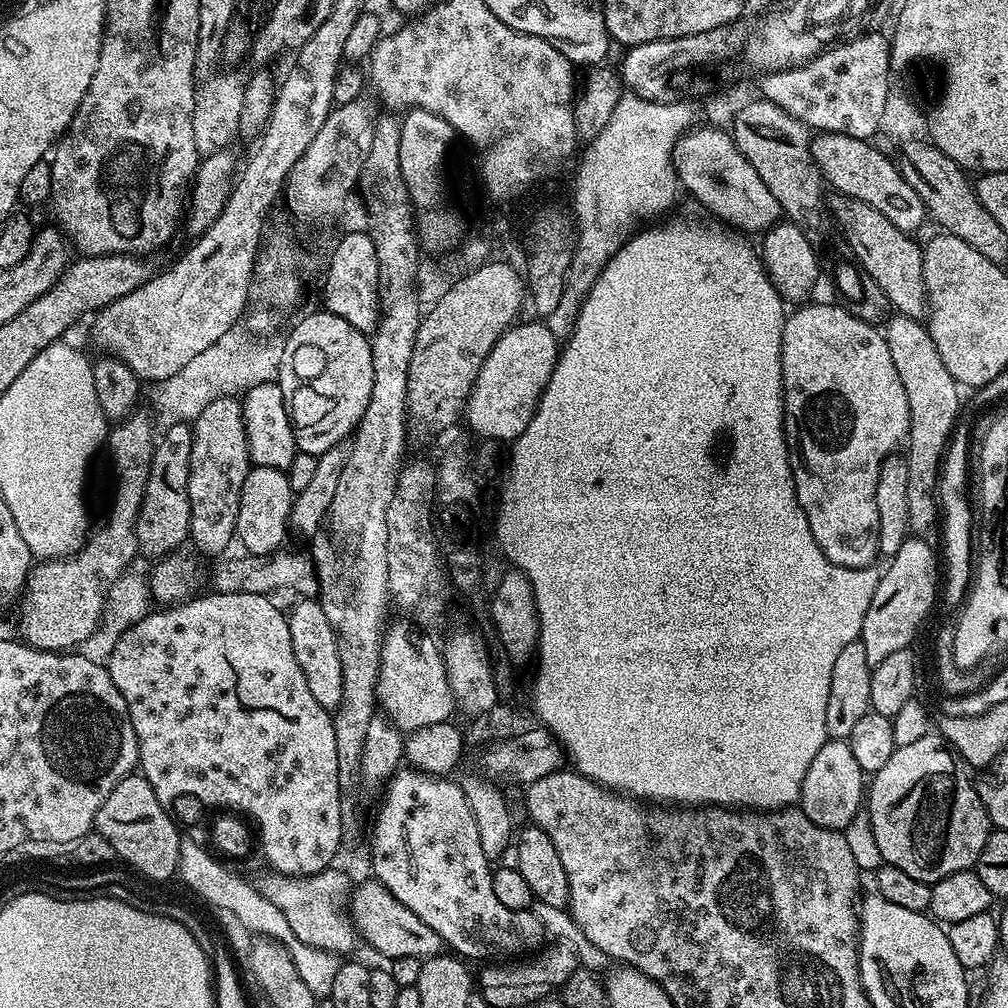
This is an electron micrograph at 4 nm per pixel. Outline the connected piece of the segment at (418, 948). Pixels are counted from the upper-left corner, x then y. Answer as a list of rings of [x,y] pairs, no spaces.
[[[367,878],[360,885],[355,885],[354,891],[350,896],[350,906],[352,902],[352,912],[350,908],[350,920],[354,925],[355,931],[373,948],[376,952],[388,956],[389,961],[398,958],[427,958],[429,956],[439,956],[442,952],[442,941],[414,910],[406,910],[390,890],[375,878]]]

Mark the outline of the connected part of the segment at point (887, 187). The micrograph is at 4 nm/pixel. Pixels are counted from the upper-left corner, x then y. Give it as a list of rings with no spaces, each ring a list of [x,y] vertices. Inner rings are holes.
[[[822,132],[811,141],[811,146],[812,157],[816,167],[820,169],[821,177],[827,183],[829,180],[839,195],[874,206],[878,214],[886,214],[886,218],[890,218],[890,222],[894,222],[898,230],[909,234],[915,233],[915,228],[923,220],[925,222],[926,213],[922,198],[918,198],[914,186],[906,182],[897,161],[891,160],[886,153],[879,152],[872,142],[850,138],[837,132]]]

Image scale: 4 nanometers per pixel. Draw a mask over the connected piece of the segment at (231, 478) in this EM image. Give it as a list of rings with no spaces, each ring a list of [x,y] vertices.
[[[223,396],[206,406],[198,418],[191,421],[192,449],[190,450],[190,526],[188,535],[204,556],[220,558],[229,551],[236,536],[238,506],[242,498],[242,482],[250,467],[248,443],[244,429],[244,409],[234,396]]]

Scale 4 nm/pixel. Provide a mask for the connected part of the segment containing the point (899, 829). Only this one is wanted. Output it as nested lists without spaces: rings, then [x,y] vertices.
[[[929,734],[918,738],[918,742],[910,742],[910,746],[896,747],[894,754],[890,754],[890,758],[886,761],[886,766],[882,766],[882,770],[878,770],[871,777],[866,788],[866,813],[869,816],[870,826],[873,827],[874,839],[878,844],[878,850],[881,851],[883,863],[898,866],[898,870],[906,870],[906,874],[910,874],[910,878],[918,878],[931,885],[955,872],[969,871],[975,865],[976,860],[982,854],[982,846],[986,846],[988,841],[990,821],[976,793],[976,785],[971,779],[968,781],[967,774],[969,775],[962,767],[956,753],[952,751],[948,741],[939,734]]]

